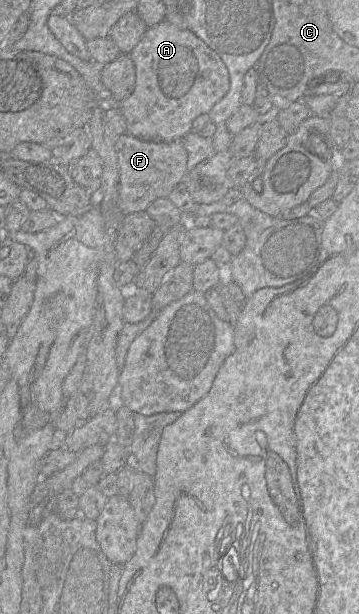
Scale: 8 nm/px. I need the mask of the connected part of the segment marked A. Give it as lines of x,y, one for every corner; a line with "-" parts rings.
165,19
154,25
148,27
139,43
134,49
128,54
135,65
135,87
133,92
122,101
118,106
126,121
126,133
143,141
180,141
191,129
192,121
202,114
208,114
212,107
220,101
229,90
229,74
226,66
220,59
220,57
211,50
201,39
199,39
193,32
179,28

